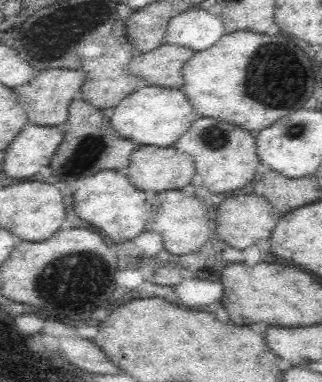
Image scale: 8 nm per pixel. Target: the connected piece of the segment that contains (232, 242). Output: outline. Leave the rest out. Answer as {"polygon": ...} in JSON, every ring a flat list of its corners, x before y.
{"polygon":[[254,193,227,197,217,206,214,213,217,213,217,219,213,219,214,235,225,241,227,245,240,250,262,239,269,239,273,227,282,218,282,213,276,210,263,195]]}

